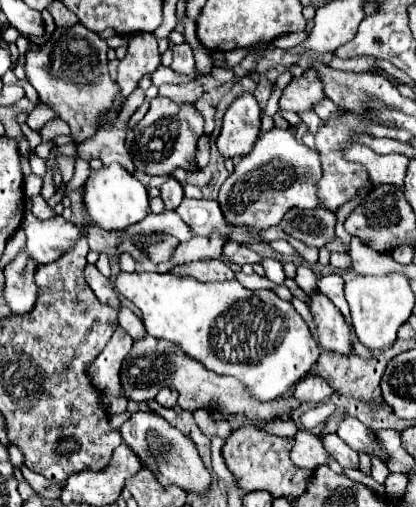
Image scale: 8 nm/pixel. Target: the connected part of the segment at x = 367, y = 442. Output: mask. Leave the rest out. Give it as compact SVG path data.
M344 416L342 422L338 424L336 434L338 434L350 448L362 450L362 452L368 452L368 454L374 452L376 456L380 456L382 460L386 460L386 454L384 454L380 442L378 442L378 438L376 438L376 436L370 436L370 434L368 434L368 428L366 428L360 420L356 420L356 418L352 418L352 416Z

